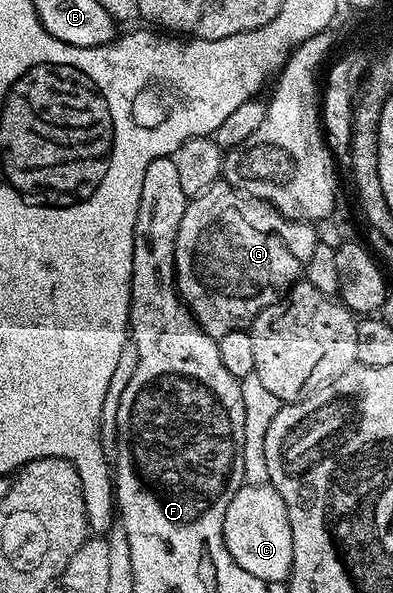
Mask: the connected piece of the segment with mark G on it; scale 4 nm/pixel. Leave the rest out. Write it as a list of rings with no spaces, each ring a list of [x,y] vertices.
[[[219,180],[213,183],[209,190],[202,192],[201,195],[189,201],[186,212],[182,216],[182,224],[178,224],[178,240],[176,241],[176,291],[180,293],[180,301],[192,311],[192,315],[195,316],[197,324],[212,338],[217,340],[222,336],[226,336],[226,332],[234,332],[235,330],[243,330],[251,327],[252,321],[267,306],[283,298],[295,282],[301,281],[305,277],[308,261],[311,260],[311,256],[313,256],[318,243],[316,229],[317,227],[313,223],[297,222],[295,218],[287,218],[285,214],[279,214],[269,202],[263,202],[261,198],[253,198],[251,194],[236,189],[229,182]]]

